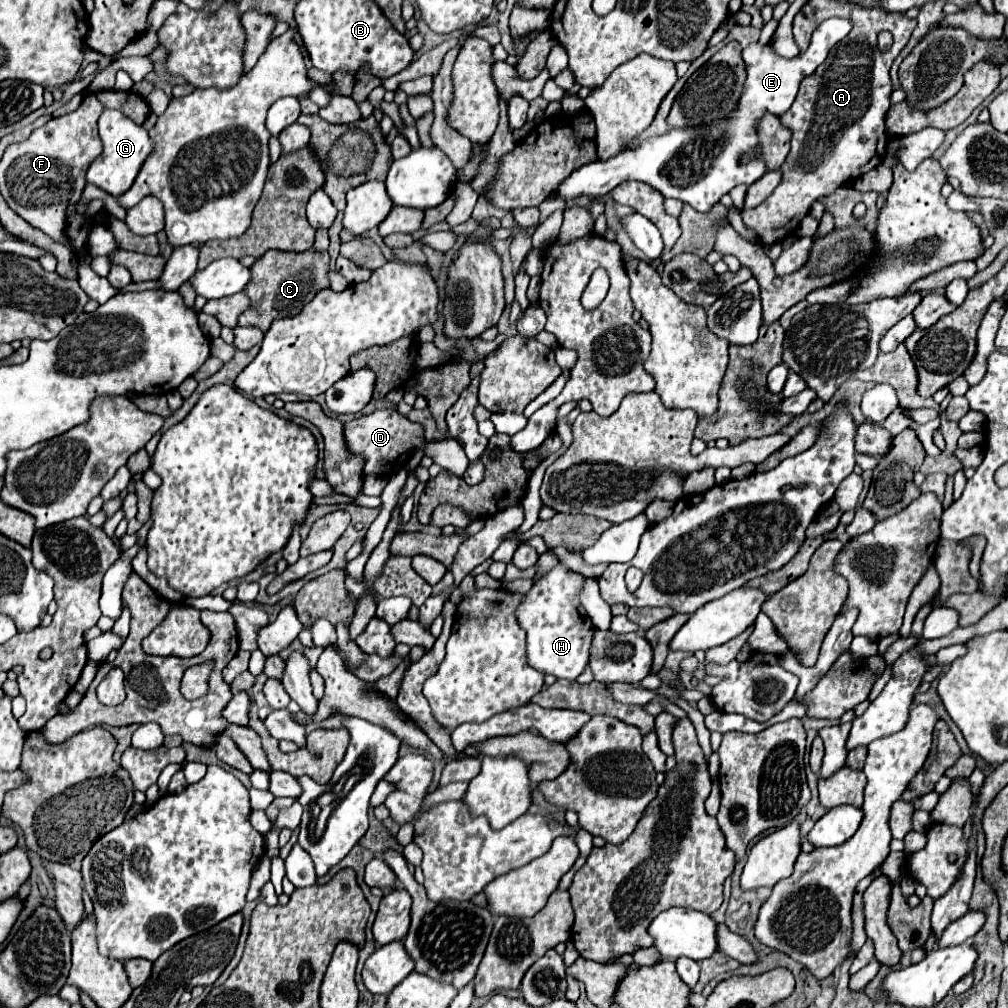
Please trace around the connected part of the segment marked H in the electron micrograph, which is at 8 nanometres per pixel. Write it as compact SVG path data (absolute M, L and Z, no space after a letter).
M560 563L534 583L534 587L522 597L516 609L516 619L528 637L528 665L558 679L576 679L588 665L594 627L580 603L582 579L584 577L580 573Z

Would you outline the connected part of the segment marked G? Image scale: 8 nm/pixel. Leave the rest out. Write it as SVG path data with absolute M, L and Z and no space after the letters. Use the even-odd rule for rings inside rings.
M106 109L100 115L100 139L104 143L104 151L102 155L90 165L88 169L88 183L104 189L106 193L110 193L112 197L120 197L122 193L126 193L130 189L130 185L134 183L142 163L146 161L146 157L152 153L154 143L148 135L148 131L142 125L136 125L132 119L128 119L124 113L116 111L116 109Z

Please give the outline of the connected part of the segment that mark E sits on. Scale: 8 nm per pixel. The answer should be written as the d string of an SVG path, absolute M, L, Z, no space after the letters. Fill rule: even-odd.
M830 17L822 21L812 33L810 47L794 59L782 59L770 45L760 45L758 41L750 43L742 51L742 59L746 63L746 89L730 117L706 127L670 129L664 135L644 139L640 145L624 149L606 161L598 159L594 163L586 163L558 187L556 195L564 199L580 195L602 197L616 185L634 179L652 185L664 197L678 199L700 213L708 213L722 199L722 195L730 193L730 189L740 183L752 185L766 173L766 163L760 155L760 141L756 131L758 119L764 113L778 117L786 113L796 99L800 81L814 73L820 63L824 63L828 51L840 39L844 39L850 29L852 21L846 17Z

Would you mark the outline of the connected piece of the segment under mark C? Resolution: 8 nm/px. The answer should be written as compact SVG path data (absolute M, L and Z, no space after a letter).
M308 249L304 253L288 253L288 251L268 251L262 255L252 267L252 279L246 285L246 293L252 305L240 315L240 327L258 327L260 331L268 331L272 321L278 317L294 317L314 299L316 291L328 289L328 267L330 257L328 251Z

